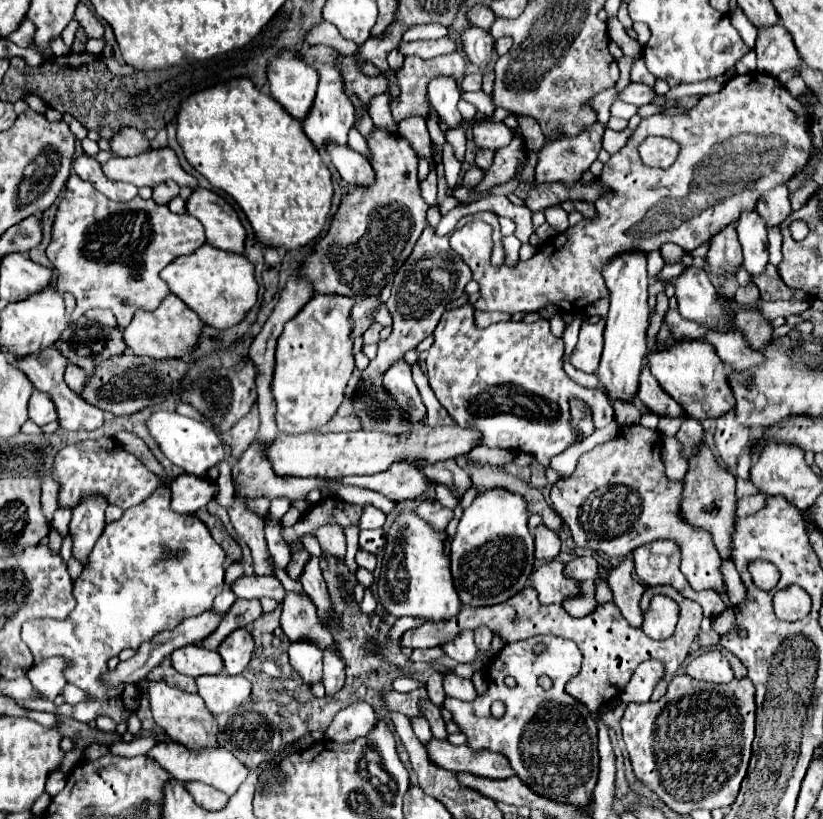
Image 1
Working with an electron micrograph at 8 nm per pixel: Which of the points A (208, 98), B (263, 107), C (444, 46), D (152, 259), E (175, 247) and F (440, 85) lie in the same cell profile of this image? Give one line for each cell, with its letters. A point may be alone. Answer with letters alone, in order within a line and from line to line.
A B
C
D E
F

